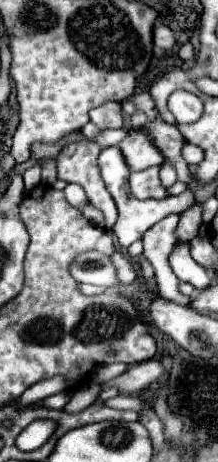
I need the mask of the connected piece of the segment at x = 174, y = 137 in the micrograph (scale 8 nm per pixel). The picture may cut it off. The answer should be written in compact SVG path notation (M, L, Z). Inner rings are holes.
M154 121L154 123L148 123L146 127L148 127L148 131L150 131L152 139L154 139L154 145L164 153L166 159L170 159L176 165L178 181L190 183L192 181L192 173L188 169L186 161L182 159L182 145L186 143L186 139L178 131L178 127L176 125L168 125L164 121Z

